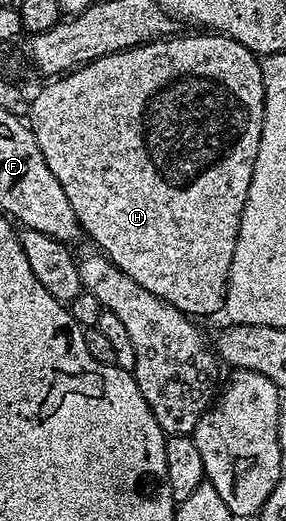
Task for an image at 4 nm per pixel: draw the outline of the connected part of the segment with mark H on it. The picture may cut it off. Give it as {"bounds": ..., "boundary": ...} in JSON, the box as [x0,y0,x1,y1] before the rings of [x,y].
{"bounds":[27,32,263,314],"boundary":[[[197,32],[170,36],[156,42],[147,42],[111,56],[96,58],[86,66],[78,66],[67,74],[54,77],[34,98],[27,115],[28,121],[35,127],[37,143],[47,160],[47,168],[63,184],[71,208],[79,220],[82,231],[93,237],[98,251],[120,270],[127,272],[135,284],[147,288],[167,304],[182,310],[184,314],[218,314],[225,309],[225,293],[229,287],[229,269],[235,256],[235,240],[239,236],[239,224],[243,216],[243,204],[247,200],[247,188],[251,188],[251,176],[255,172],[255,160],[259,152],[259,140],[263,132],[263,72],[258,55],[249,51],[233,38],[216,32]]]}

